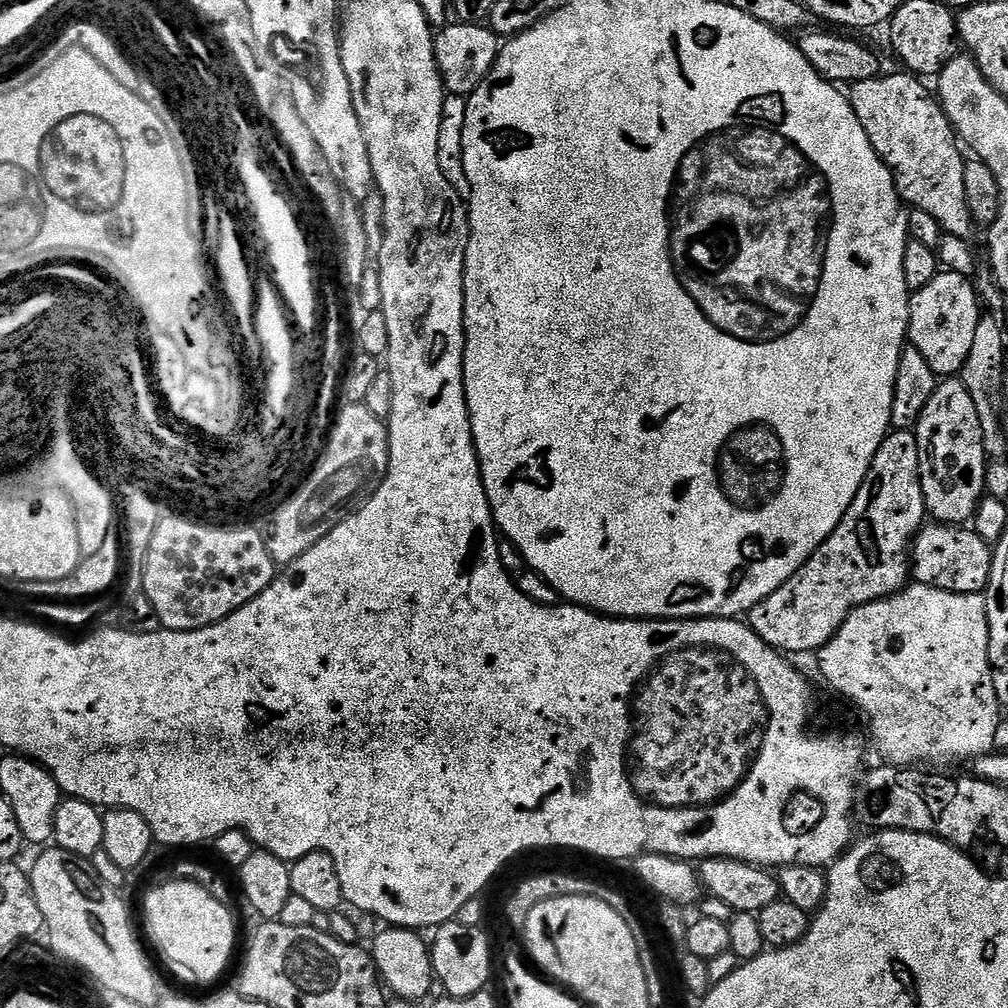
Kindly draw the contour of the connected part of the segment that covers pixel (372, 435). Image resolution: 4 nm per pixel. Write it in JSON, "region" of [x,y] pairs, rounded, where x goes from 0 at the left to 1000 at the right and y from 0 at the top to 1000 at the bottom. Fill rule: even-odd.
{"region":[[[345,399],[341,403],[342,405],[333,413],[333,422],[330,423],[329,430],[325,433],[325,441],[322,442],[321,449],[318,452],[316,449],[315,455],[309,467],[305,469],[304,475],[277,504],[273,505],[272,511],[269,513],[269,515],[271,514],[270,529],[265,529],[264,532],[266,553],[276,562],[290,560],[296,554],[300,554],[300,550],[304,550],[304,546],[308,546],[308,542],[319,538],[319,534],[323,534],[323,530],[327,530],[327,526],[331,526],[331,522],[338,520],[343,513],[348,512],[353,505],[363,499],[375,486],[375,482],[379,482],[379,478],[383,474],[385,469],[384,420],[371,415],[371,411],[367,411],[367,407],[360,400]]]}

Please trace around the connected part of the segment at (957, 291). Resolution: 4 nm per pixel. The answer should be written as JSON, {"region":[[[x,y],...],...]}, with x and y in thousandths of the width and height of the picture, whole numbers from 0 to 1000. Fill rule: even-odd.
{"region":[[[939,268],[930,270],[929,275],[915,288],[904,291],[901,300],[901,335],[900,340],[923,359],[923,367],[929,369],[930,374],[944,375],[952,371],[955,364],[958,363],[958,357],[962,352],[962,343],[965,342],[966,331],[969,330],[971,317],[974,314],[974,299],[970,293],[969,287],[964,282],[961,275],[954,272],[946,272]]]}

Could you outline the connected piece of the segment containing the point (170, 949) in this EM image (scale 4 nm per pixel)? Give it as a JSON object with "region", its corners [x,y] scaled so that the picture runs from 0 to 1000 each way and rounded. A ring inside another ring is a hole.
{"region":[[[172,872],[171,877],[159,877],[143,893],[143,921],[151,937],[172,956],[188,964],[198,976],[210,976],[226,960],[230,943],[234,940],[234,917],[230,914],[227,898],[216,895],[200,879],[184,873]]]}

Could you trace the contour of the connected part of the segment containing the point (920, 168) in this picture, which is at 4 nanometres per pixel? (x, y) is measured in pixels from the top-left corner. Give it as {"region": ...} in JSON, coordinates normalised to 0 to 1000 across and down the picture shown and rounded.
{"region":[[[892,70],[886,75],[874,73],[865,79],[844,84],[847,113],[851,121],[855,121],[855,129],[859,129],[863,145],[867,145],[875,161],[885,171],[894,199],[902,207],[918,210],[930,218],[939,233],[960,238],[966,219],[958,204],[957,152],[932,98],[926,92],[924,95],[908,74]]]}

